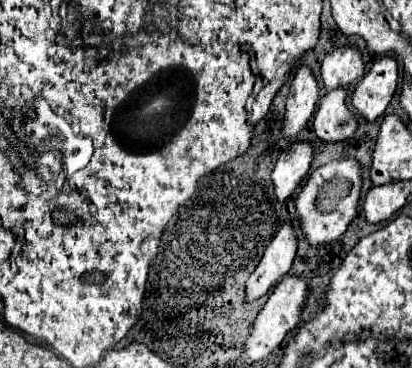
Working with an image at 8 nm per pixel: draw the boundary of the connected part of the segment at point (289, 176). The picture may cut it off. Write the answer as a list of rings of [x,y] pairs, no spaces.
[[[292,143],[280,153],[278,163],[272,171],[274,193],[278,201],[286,201],[294,193],[294,189],[300,185],[300,181],[310,169],[312,153],[314,151],[310,143]]]

